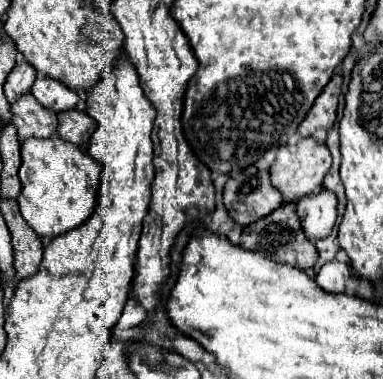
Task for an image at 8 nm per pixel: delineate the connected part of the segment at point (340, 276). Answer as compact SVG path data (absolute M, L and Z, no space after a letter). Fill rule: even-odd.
M326 262L316 274L316 284L320 284L326 292L344 292L344 284L350 276L350 268L346 262Z

